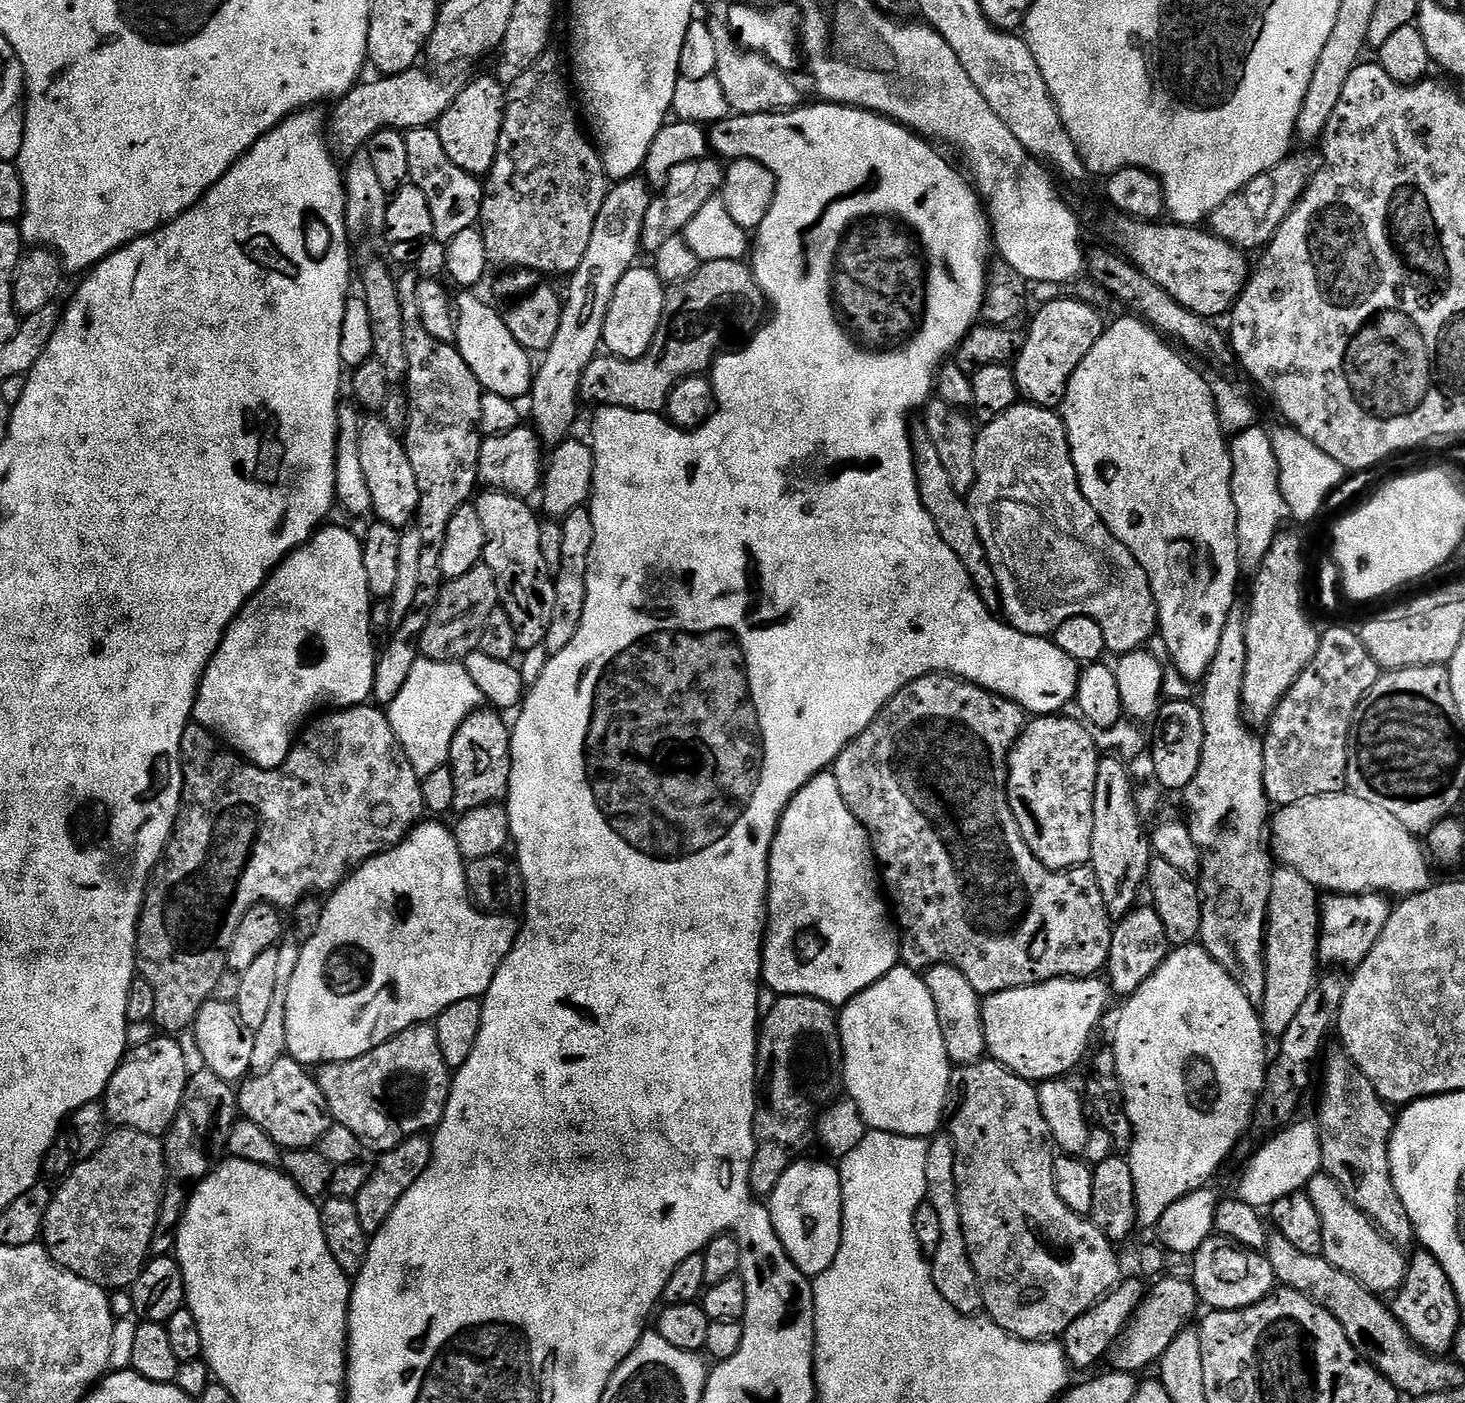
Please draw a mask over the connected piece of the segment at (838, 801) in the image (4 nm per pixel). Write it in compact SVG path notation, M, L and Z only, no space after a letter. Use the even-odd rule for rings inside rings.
M830 770L822 771L814 778L810 778L810 782L806 782L806 786L802 786L802 790L798 790L798 794L794 794L794 798L786 806L768 855L768 918L764 938L763 983L780 996L809 996L833 1006L843 1006L862 990L874 986L874 982L878 982L891 968L901 963L901 939L901 933L890 911L889 901L882 891L876 853L872 850L868 831L854 818L854 814L850 814L850 806L846 806L846 801L842 799L842 790L838 790L838 778L834 778Z

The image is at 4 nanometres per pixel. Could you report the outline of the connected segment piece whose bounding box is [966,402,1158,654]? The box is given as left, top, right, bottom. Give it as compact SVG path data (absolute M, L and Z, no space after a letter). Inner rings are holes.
M1017 402L1010 410L1006 410L1006 414L987 421L976 433L974 470L976 471L976 481L966 497L968 513L976 527L976 533L986 552L988 565L992 568L992 574L996 579L996 589L1000 592L1002 612L1007 623L1031 636L1048 636L1050 632L1050 624L1049 628L1047 624L1048 616L1052 616L1053 625L1066 622L1066 618L1089 616L1094 618L1094 622L1098 622L1098 626L1102 626L1102 634L1106 634L1108 652L1112 654L1143 649L1157 635L1156 603L1154 594L1150 590L1146 570L1142 570L1142 566L1134 558L1134 554L1130 554L1128 547L1122 542L1118 542L1118 538L1114 538L1112 531L1100 520L1100 515L1096 513L1094 506L1090 506L1090 502L1082 494L1076 467L1072 461L1072 451L1068 445L1068 431L1064 429L1063 419L1053 409L1040 408L1037 404L1027 402Z

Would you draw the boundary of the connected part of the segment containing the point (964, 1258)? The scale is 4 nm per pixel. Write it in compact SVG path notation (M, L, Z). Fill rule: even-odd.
M936 1134L931 1137L928 1146L928 1161L926 1162L926 1178L928 1179L927 1203L938 1210L938 1219L942 1221L942 1243L930 1257L934 1286L938 1286L938 1294L954 1306L964 1316L979 1313L984 1306L982 1286L978 1282L978 1274L970 1262L970 1254L966 1246L966 1238L962 1234L962 1218L956 1197L956 1182L958 1179L958 1157L952 1137L947 1134Z

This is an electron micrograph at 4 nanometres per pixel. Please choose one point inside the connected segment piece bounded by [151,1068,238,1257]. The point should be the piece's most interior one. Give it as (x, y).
(209, 1109)

